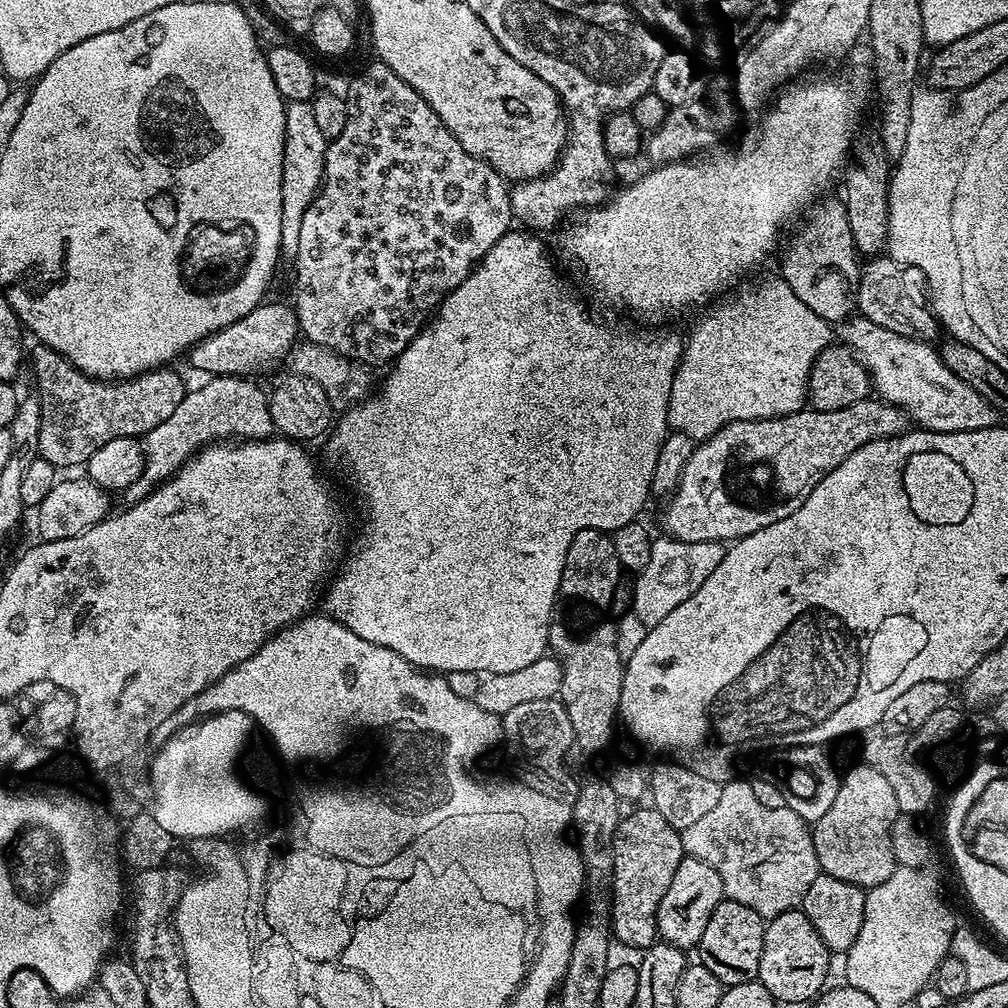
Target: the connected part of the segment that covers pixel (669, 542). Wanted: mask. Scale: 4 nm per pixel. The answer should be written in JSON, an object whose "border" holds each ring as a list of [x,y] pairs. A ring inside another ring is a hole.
{"border":[[[667,534],[657,535],[650,546],[650,562],[646,562],[644,569],[635,577],[636,585],[632,588],[632,608],[644,623],[643,627],[658,626],[670,610],[682,606],[682,602],[686,602],[686,598],[690,598],[690,594],[710,578],[710,574],[714,574],[725,551],[725,545],[718,540],[682,542]]]}

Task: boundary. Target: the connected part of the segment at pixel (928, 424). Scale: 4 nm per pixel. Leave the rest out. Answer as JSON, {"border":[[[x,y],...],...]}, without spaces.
{"border":[[[863,314],[853,315],[838,328],[845,345],[858,357],[868,372],[875,395],[885,404],[904,413],[909,421],[917,420],[925,432],[965,432],[994,428],[998,413],[978,390],[966,386],[962,378],[942,362],[931,343],[903,336],[886,326],[876,324]]]}

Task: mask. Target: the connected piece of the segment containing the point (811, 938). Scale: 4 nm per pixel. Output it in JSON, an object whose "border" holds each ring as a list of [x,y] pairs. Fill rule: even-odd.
{"border":[[[803,910],[783,912],[765,923],[758,979],[781,1005],[811,1002],[829,983],[828,957],[830,951],[806,913]]]}

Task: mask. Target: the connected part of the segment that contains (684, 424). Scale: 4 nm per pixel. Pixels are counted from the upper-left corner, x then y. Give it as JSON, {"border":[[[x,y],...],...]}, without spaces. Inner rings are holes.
{"border":[[[783,278],[775,279],[764,280],[761,284],[752,284],[749,288],[740,288],[733,296],[726,297],[721,304],[713,303],[707,309],[709,312],[693,326],[688,340],[686,336],[684,355],[680,357],[680,364],[676,367],[676,373],[670,386],[668,426],[672,432],[681,432],[693,442],[703,442],[710,439],[719,428],[725,428],[726,425],[735,420],[773,420],[779,416],[792,416],[805,407],[810,370],[821,352],[833,343],[834,328],[829,321],[822,319],[818,314],[814,314],[814,310],[810,310],[810,306],[806,306],[806,302],[802,302],[802,298],[798,298],[798,294],[794,294],[794,290],[790,290],[790,286]]]}

